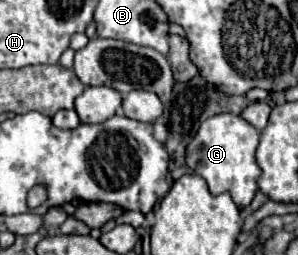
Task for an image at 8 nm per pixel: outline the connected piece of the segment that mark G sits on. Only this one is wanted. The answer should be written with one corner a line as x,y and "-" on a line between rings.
236,114
210,116
200,124
196,136
186,146
186,164
190,170
194,170
208,182
208,188
214,196
228,192
238,206
248,206
258,190
256,180
262,172
254,158
258,138
260,132
254,126
250,126
242,116

